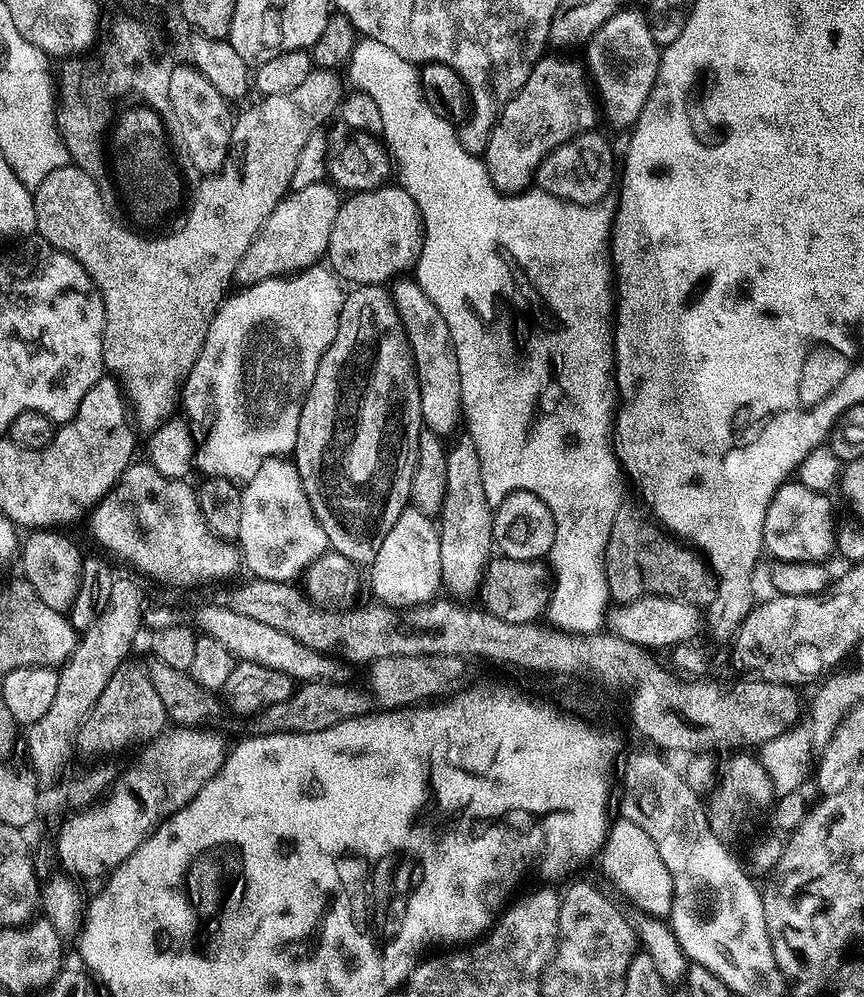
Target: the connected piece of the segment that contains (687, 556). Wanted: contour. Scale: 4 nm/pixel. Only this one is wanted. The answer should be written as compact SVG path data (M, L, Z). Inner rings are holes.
M621 506L618 510L604 551L609 597L620 606L630 605L643 596L665 596L697 606L716 604L720 581L707 563L691 547L657 527L639 507L628 507Z

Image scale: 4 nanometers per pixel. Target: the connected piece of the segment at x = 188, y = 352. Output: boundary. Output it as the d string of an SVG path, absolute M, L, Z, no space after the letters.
M314 70L302 86L286 94L257 99L256 108L246 109L241 116L239 113L232 125L232 141L226 162L219 172L201 179L204 181L192 200L192 209L184 225L169 236L160 236L157 240L131 236L120 225L122 223L108 215L94 181L71 162L54 170L54 174L49 174L34 189L32 201L39 239L70 254L96 283L104 303L104 367L122 378L127 397L134 405L135 423L141 429L159 428L173 415L172 407L175 404L177 407L178 393L202 350L208 324L229 295L246 250L262 230L266 218L270 218L274 206L288 195L303 148L313 143L315 136L312 135L329 123L328 115L332 111L335 113L341 103L340 80L336 76L339 75L330 70Z

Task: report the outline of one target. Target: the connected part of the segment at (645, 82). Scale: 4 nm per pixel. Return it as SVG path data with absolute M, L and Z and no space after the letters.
M631 6L621 8L587 41L587 48L586 66L602 103L603 119L605 116L616 128L631 129L658 78L662 51L661 45L654 42L654 34L650 34L647 15L635 12Z

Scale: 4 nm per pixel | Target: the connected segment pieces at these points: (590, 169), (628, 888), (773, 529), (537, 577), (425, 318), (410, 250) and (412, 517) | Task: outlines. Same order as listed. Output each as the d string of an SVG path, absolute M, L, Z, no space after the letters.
M595 131L585 132L572 137L562 146L558 146L538 166L534 177L535 187L552 196L575 204L599 204L608 191L613 191L614 181L618 176L618 160L612 157L612 148L596 136Z
M620 818L609 827L604 837L604 846L599 853L598 861L613 884L634 903L641 912L649 912L652 916L668 918L672 915L674 902L674 882L670 870L666 870L666 862L658 854L656 844L642 830L642 826L634 826L634 822Z
M799 482L783 484L774 494L774 498L766 510L766 522L762 526L764 552L767 555L772 555L771 559L773 561L786 564L811 564L823 561L822 550L824 544L829 541L829 533L834 529L834 523L832 523L832 504L827 499L829 497L825 493L807 489L806 486Z
M500 554L489 559L484 579L480 582L478 597L480 596L479 603L483 610L490 615L496 615L508 623L531 624L547 613L552 590L549 569L541 561L515 560Z
M400 278L391 285L390 295L398 310L398 318L408 331L410 350L416 367L418 390L422 402L422 418L427 429L436 432L440 437L447 437L447 432L456 428L456 422L462 418L460 401L460 375L458 374L458 358L454 354L454 346L450 338L450 326L446 326L446 318L438 314L438 306L430 302L426 290L414 278Z
M381 186L371 188L369 192L351 193L341 203L338 218L334 218L326 264L341 281L349 285L387 285L411 273L420 257L424 224L420 220L418 206L405 188L388 187Z
M411 506L390 526L390 534L382 538L382 546L370 566L372 596L394 608L408 608L437 599L441 591L442 554L440 533L433 517Z

